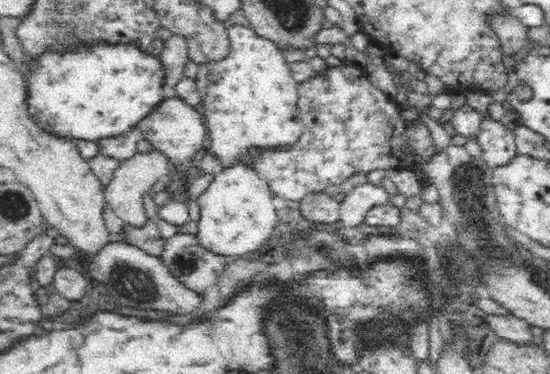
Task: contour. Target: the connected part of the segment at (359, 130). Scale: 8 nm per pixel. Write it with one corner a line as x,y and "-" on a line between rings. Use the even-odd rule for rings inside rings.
341,63
337,65
337,67
321,69
321,71
317,70
317,74
315,77
311,77
311,79
307,79
307,81
303,81
303,83
299,83
297,85
298,89
298,111
300,112
300,121
302,122
302,133
301,137
297,139
291,145
277,145
277,146
266,146
265,149
262,147
251,147
251,149
247,149
244,155
244,159
247,159
248,163
250,163
251,167
255,168
256,171
269,183
270,190
279,195
281,199
289,199
289,201
300,201
306,196
314,192
323,192
328,186
338,186
343,183
343,181
347,181
349,177
353,177
355,173
369,173
369,171
377,171
377,169
385,169
385,170
411,170
415,176
417,176
417,180
423,182
428,177
427,168
425,165
429,165
437,155
439,155
439,149
433,145
433,139
431,139
431,131
423,125
423,121
419,121
419,119
415,119
415,121
403,121
401,119
401,110
399,105
395,103
395,100
386,93
383,93
380,89
377,89
375,85
371,84
371,82
367,81
365,77
363,77
363,73
361,73
361,69
357,69
357,67
353,67
353,63

